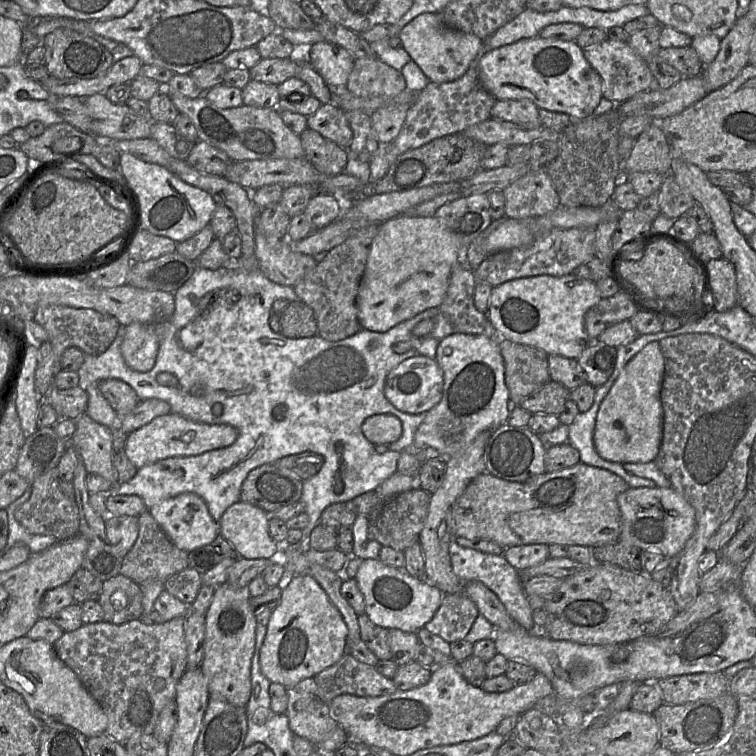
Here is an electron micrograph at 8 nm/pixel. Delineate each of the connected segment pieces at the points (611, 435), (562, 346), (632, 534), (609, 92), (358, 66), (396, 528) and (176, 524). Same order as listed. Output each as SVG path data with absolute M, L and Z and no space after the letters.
M659 341L648 343L621 370L597 412L593 443L598 455L611 462L648 463L655 460L663 437L664 410L661 388L664 380L665 360Z
M574 274L563 276L538 275L518 278L493 287L489 299L487 317L501 338L538 348L548 355L560 355L569 359L578 359L591 344L585 329L585 314L600 299L602 297L596 283Z
M672 487L628 488L617 498L621 512L621 534L619 540L662 554L666 559L677 555L695 531L695 510L690 503Z
M608 38L583 48L583 53L602 80L603 97L613 103L618 105L650 88L651 74L647 61L641 58L628 42Z
M356 58L346 88L359 97L393 96L406 89L406 80L378 58Z
M419 487L402 492L385 503L380 503L368 515L369 536L383 547L401 552L420 542L420 534L428 515L430 497L431 494Z
M186 492L165 499L148 511L174 545L185 552L212 543L220 534L218 522L212 518L206 502L195 493Z

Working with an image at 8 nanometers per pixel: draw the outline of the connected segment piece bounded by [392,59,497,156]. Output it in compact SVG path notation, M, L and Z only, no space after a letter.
M479 59L473 61L465 74L457 80L445 83L430 81L424 89L418 92L399 135L392 142L393 154L398 156L436 138L462 133L468 127L488 120L491 118L491 110L496 101L481 84Z

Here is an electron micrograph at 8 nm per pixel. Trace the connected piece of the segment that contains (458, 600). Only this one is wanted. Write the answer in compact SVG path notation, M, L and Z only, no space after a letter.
M464 593L445 595L425 627L432 634L453 643L465 639L478 616L476 605Z

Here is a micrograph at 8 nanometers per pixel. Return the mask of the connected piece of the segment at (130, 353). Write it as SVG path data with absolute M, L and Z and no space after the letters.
M134 322L123 327L121 353L133 370L150 371L155 365L158 350L159 338L153 325Z

